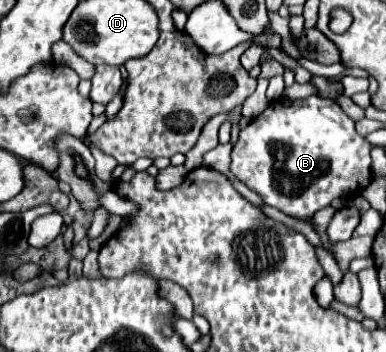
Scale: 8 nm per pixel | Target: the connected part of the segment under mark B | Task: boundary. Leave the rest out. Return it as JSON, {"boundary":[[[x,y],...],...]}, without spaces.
{"boundary":[[[310,96],[304,100],[280,98],[254,118],[232,148],[232,174],[254,190],[266,204],[282,210],[288,216],[312,218],[314,212],[326,208],[334,198],[350,198],[362,192],[370,182],[370,148],[368,142],[354,130],[354,120],[330,98]]]}

